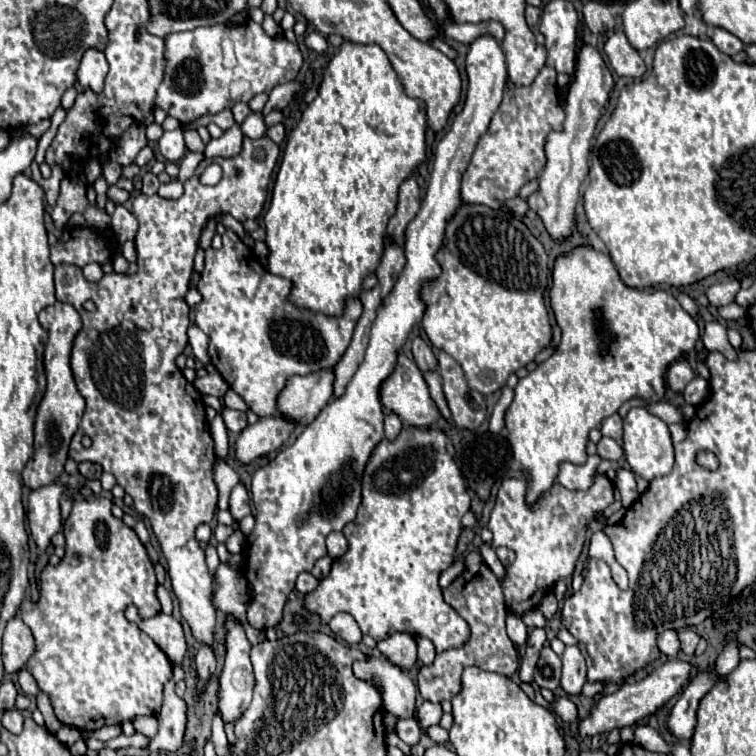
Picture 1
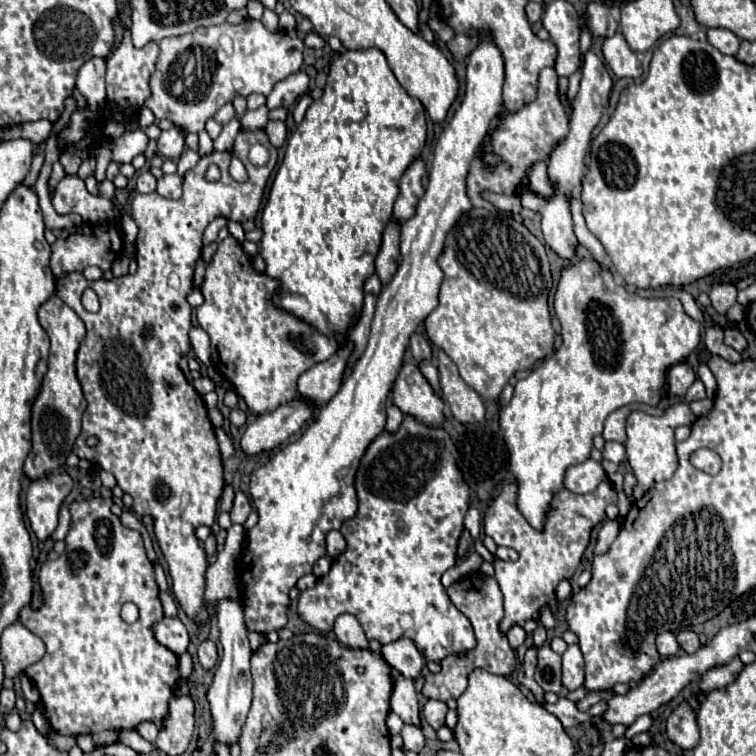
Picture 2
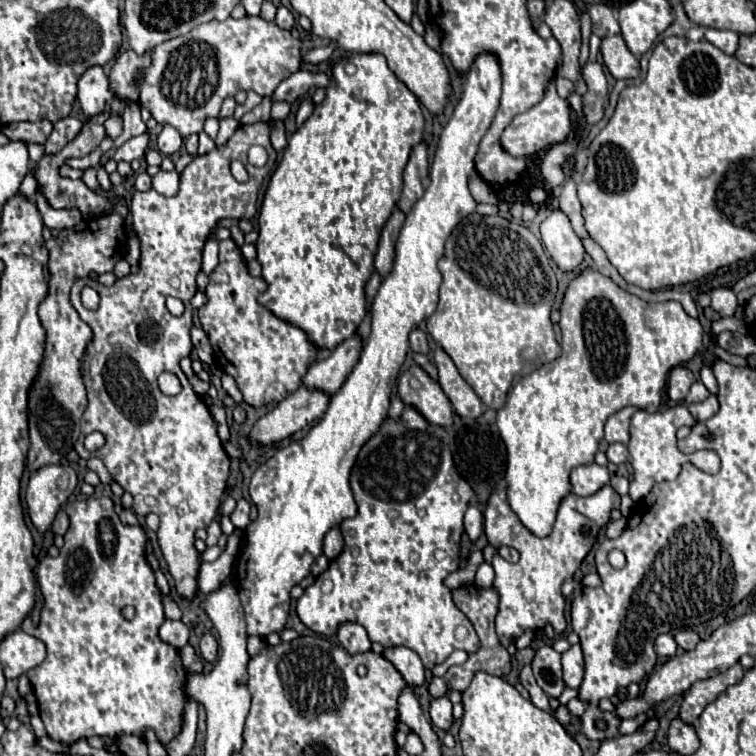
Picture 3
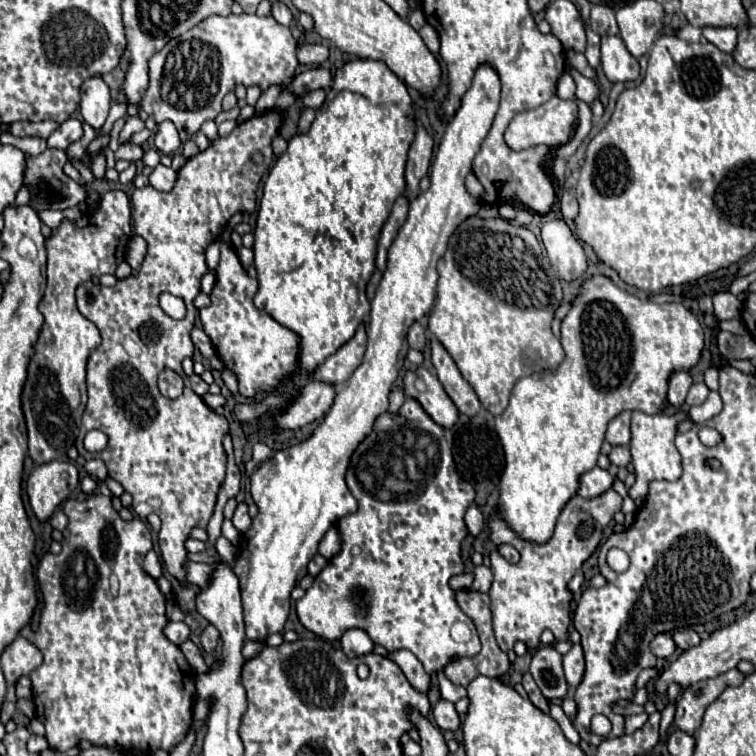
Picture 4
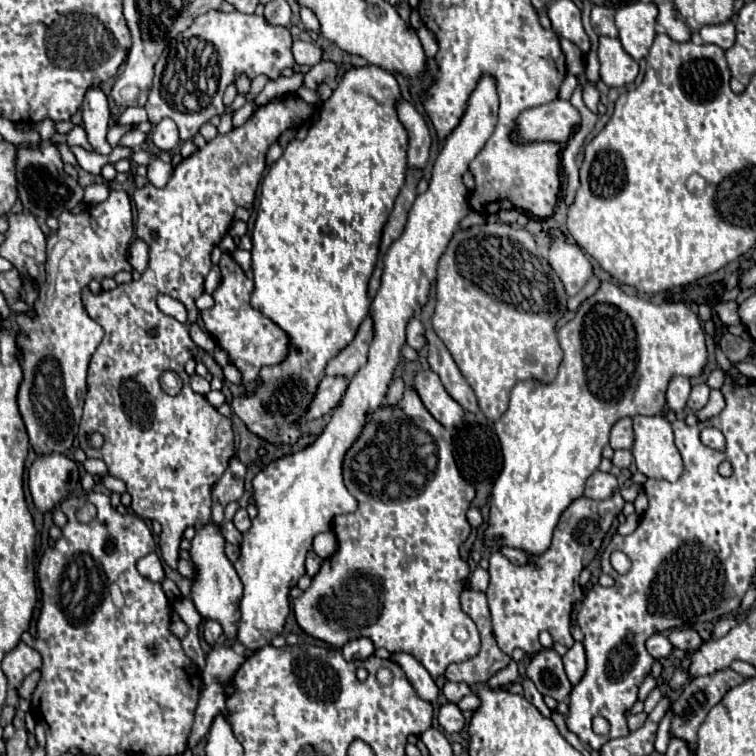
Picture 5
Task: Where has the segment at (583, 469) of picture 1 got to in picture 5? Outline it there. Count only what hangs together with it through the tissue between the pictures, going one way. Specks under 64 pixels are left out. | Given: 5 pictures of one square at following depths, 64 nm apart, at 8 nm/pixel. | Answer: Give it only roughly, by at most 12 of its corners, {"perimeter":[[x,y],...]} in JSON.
{"perimeter":[[596,470],[584,496],[608,498],[618,488],[616,476]]}

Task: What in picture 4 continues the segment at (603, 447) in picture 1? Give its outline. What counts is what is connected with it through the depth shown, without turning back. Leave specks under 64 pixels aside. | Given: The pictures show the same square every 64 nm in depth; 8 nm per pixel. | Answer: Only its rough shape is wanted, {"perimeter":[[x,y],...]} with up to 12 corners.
{"perimeter":[[612,446],[608,454],[616,466],[626,466],[630,456],[626,446]]}

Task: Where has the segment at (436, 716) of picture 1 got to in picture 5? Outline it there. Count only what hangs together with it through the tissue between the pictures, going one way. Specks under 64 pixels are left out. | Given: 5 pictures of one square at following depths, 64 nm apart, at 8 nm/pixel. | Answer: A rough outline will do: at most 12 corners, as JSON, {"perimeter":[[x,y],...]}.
{"perimeter":[[452,702],[440,706],[438,722],[450,734],[464,728],[464,716]]}

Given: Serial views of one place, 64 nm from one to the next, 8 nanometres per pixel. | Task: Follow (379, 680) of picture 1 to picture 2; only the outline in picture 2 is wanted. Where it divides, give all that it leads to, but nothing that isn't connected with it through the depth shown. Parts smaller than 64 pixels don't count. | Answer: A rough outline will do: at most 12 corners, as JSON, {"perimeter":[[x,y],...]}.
{"perimeter":[[394,672],[390,710],[420,726],[414,682]]}

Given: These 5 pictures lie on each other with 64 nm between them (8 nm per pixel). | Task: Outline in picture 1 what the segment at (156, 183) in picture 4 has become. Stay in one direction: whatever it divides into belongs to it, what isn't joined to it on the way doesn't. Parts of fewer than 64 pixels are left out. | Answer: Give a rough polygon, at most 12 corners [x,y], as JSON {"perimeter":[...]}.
{"perimeter":[[182,182],[162,184],[158,196],[176,200],[182,196]]}

